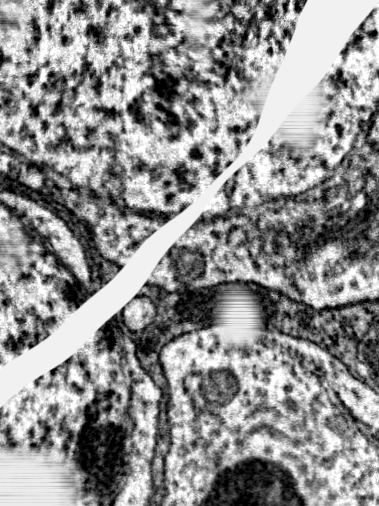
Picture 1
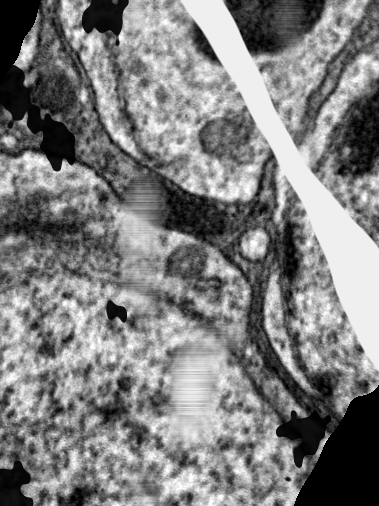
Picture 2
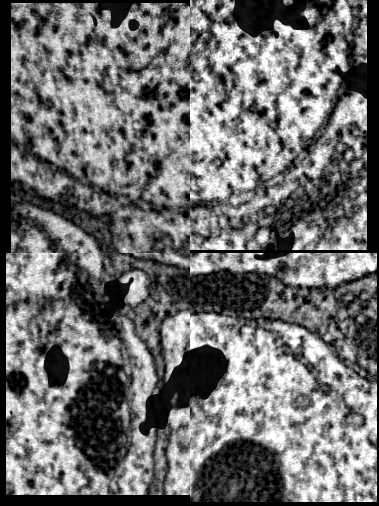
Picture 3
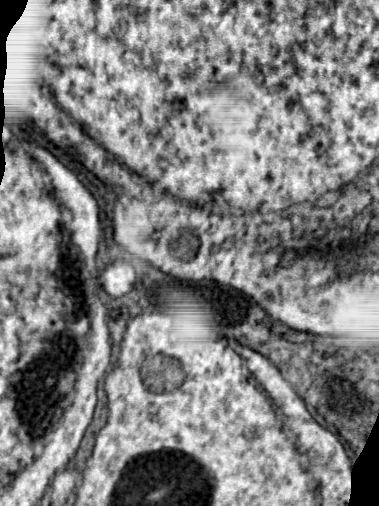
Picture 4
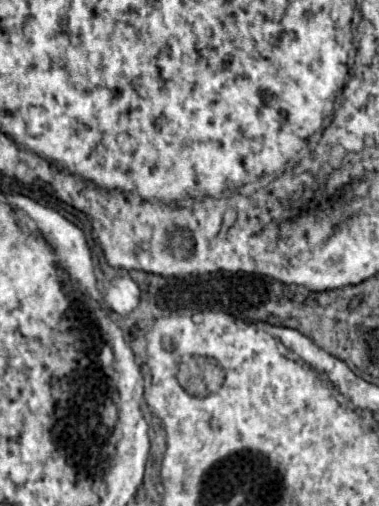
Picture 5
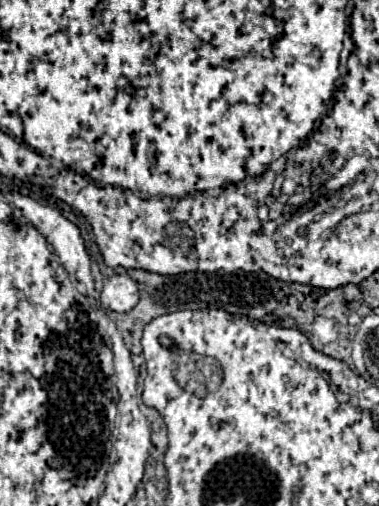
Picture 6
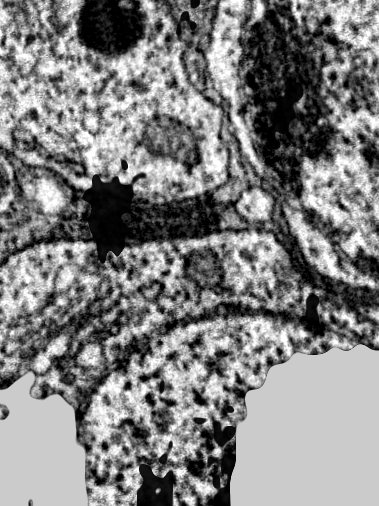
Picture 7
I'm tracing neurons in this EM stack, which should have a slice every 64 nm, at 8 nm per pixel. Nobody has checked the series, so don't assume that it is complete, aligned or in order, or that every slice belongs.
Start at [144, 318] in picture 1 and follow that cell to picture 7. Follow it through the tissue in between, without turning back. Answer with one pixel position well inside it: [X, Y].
[254, 204]

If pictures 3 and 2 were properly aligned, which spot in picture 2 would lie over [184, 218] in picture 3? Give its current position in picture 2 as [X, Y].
[172, 300]

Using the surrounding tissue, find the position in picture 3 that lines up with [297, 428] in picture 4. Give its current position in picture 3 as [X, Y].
[343, 387]

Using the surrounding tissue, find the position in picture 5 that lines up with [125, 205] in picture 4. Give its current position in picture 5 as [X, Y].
[109, 227]

